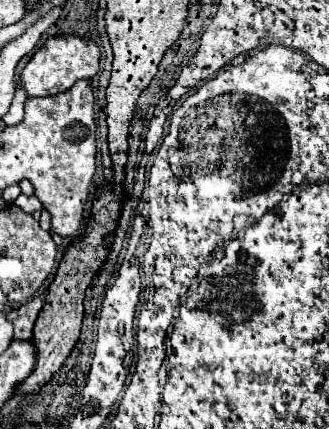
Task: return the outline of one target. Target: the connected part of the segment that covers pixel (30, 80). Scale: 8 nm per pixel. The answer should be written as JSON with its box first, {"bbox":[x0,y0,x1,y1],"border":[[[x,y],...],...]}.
{"bbox":[21,34,101,98],"border":[[[71,34],[69,36],[51,36],[45,40],[45,44],[33,54],[33,58],[23,68],[21,86],[29,98],[55,96],[59,92],[65,92],[77,80],[95,76],[99,70],[99,56],[101,56],[101,52],[99,52],[97,44],[91,40],[81,40]]]}

